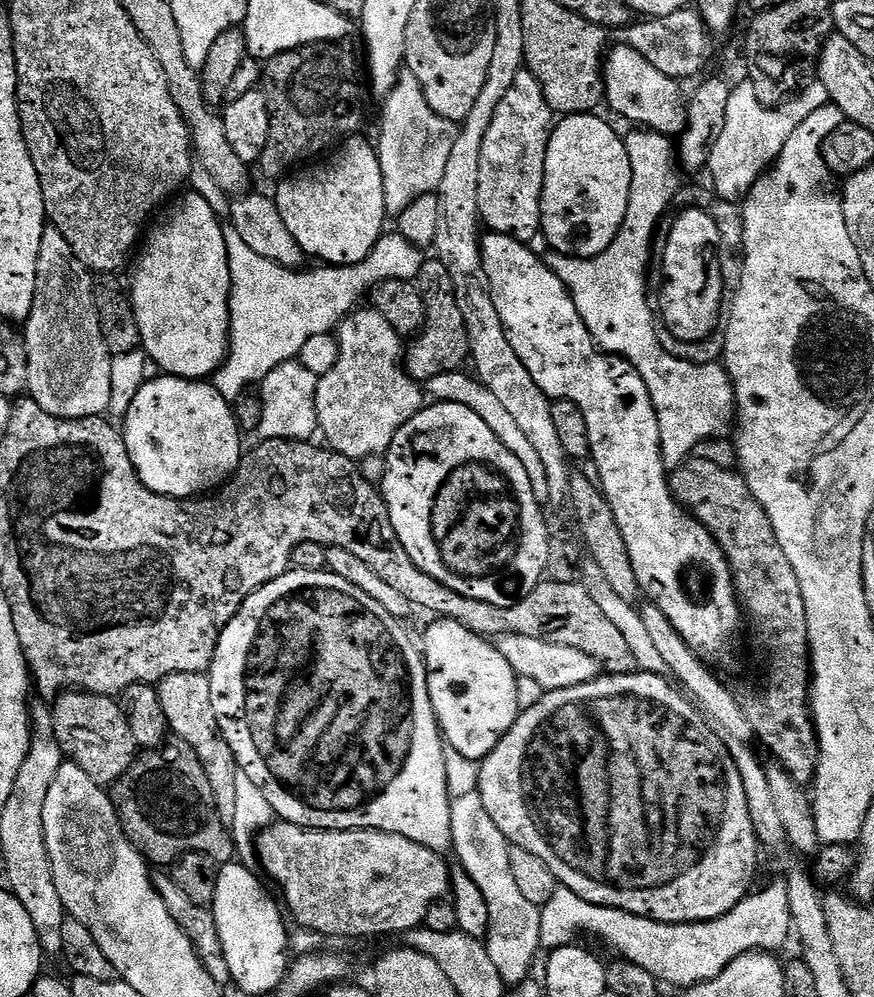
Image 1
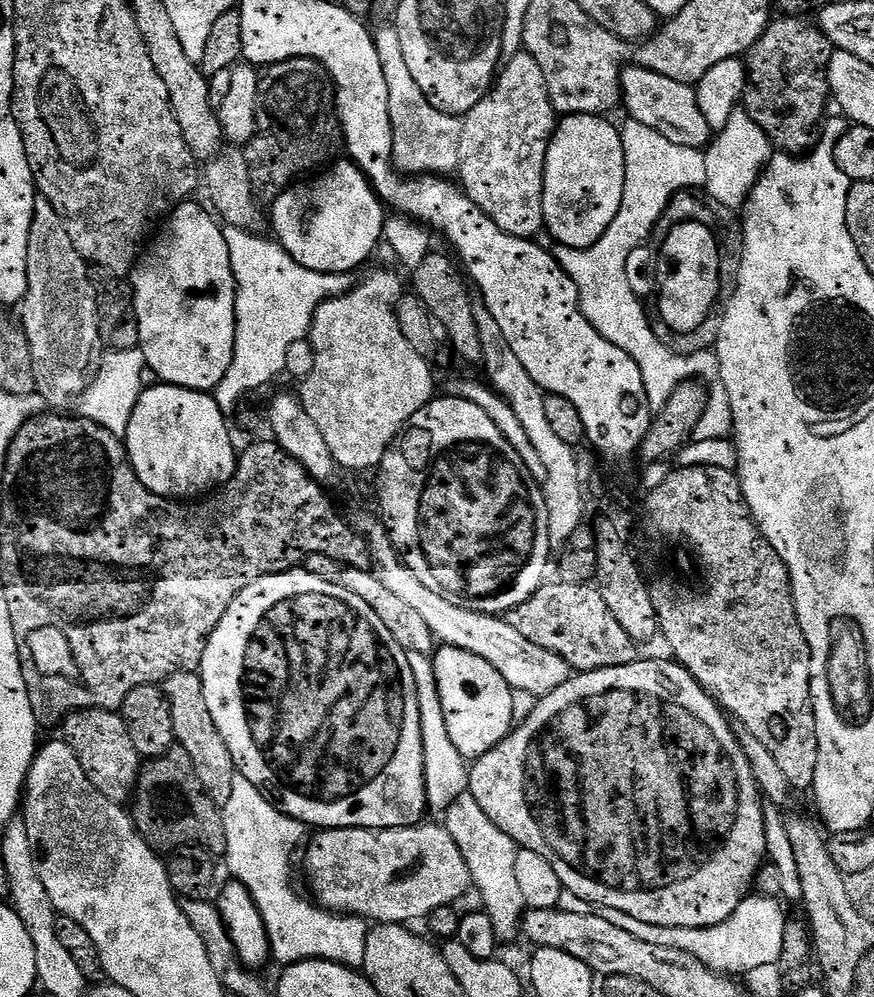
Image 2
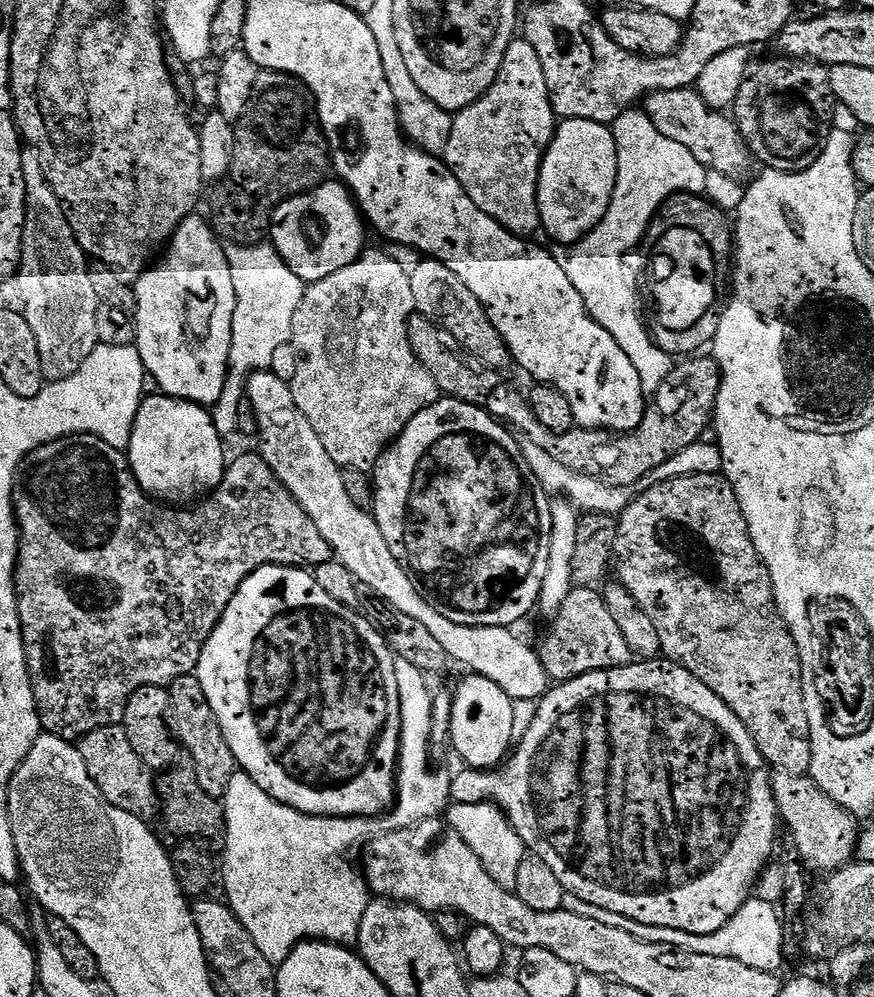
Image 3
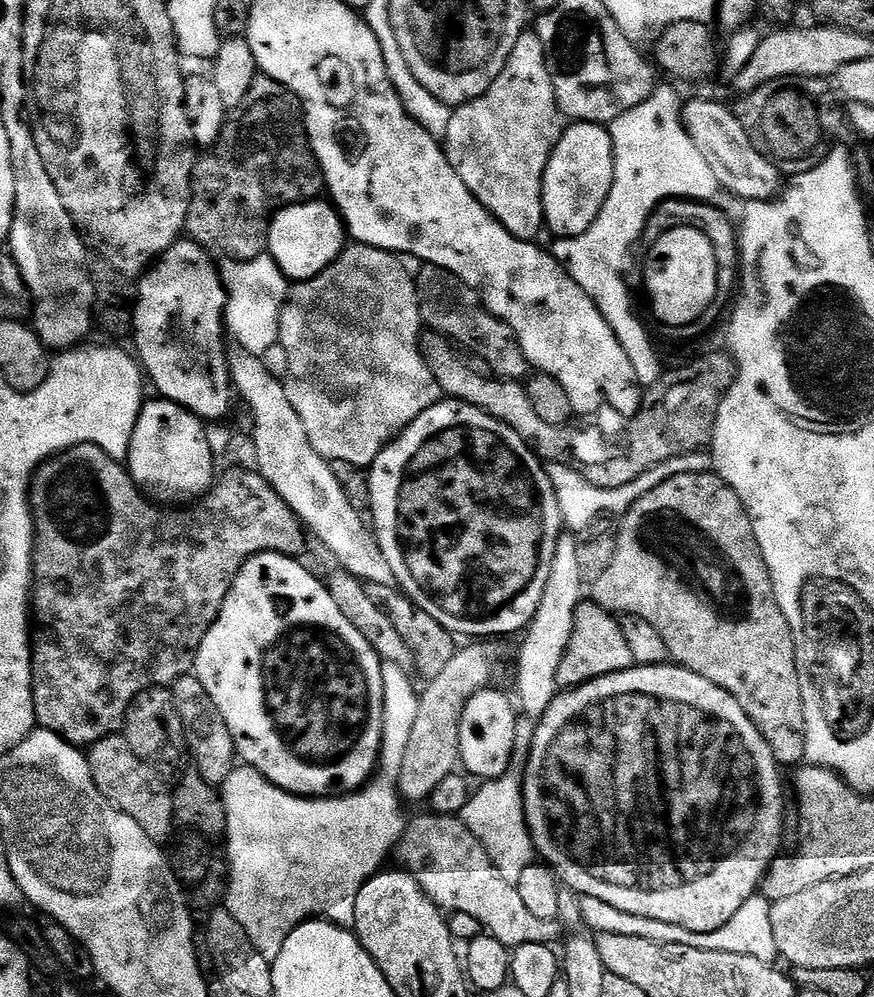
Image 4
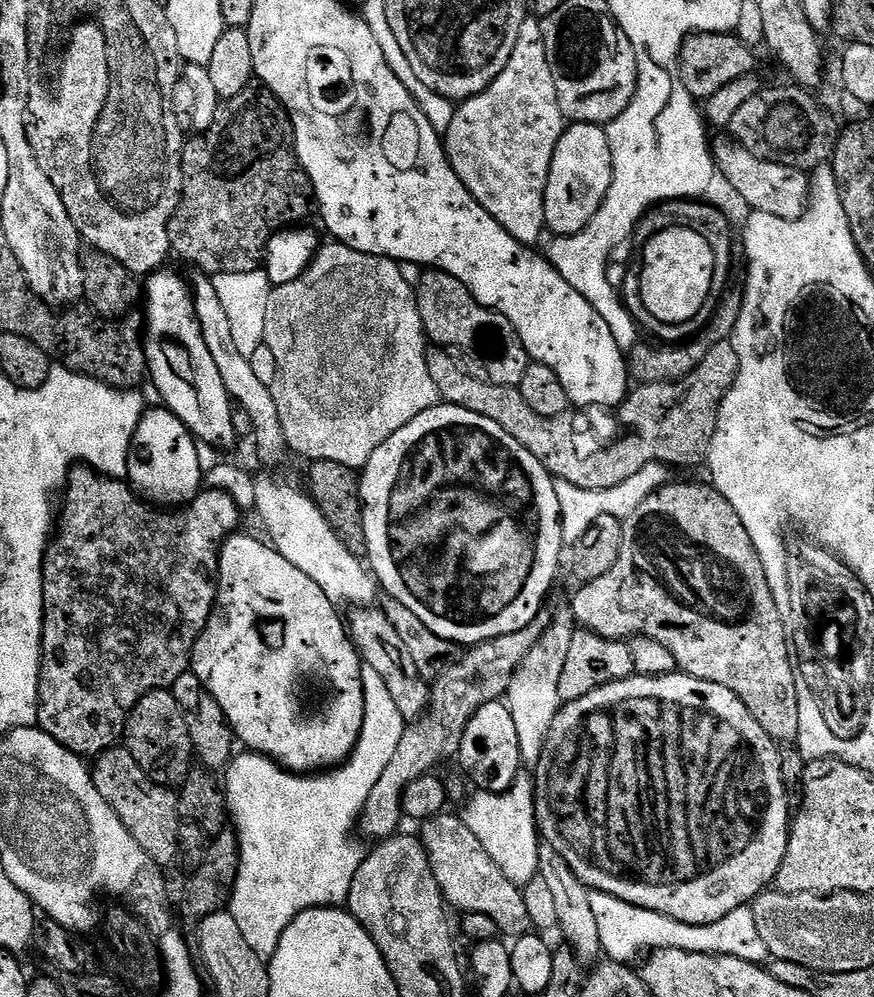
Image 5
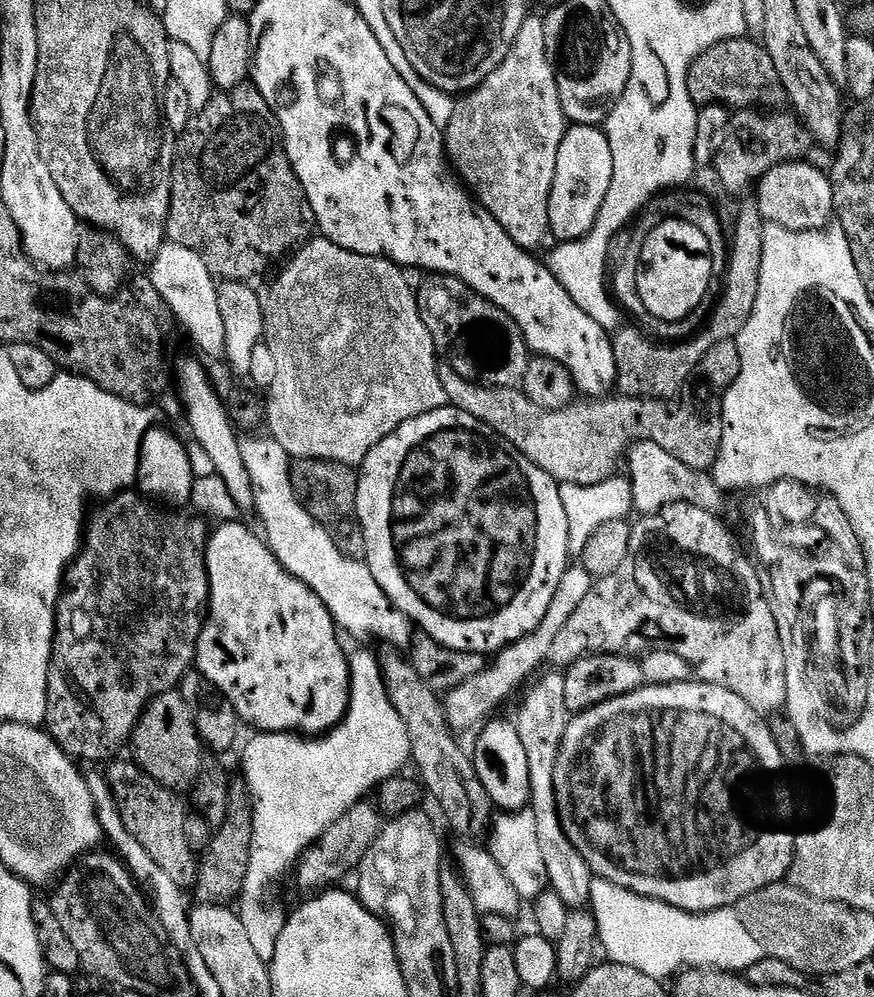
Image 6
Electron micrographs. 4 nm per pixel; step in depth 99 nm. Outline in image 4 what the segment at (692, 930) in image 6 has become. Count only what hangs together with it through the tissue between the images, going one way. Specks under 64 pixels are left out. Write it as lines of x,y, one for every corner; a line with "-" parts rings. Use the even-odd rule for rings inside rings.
757,894
749,898
722,926
713,932
691,932
682,930
682,926
670,926
666,922
654,922
650,918
638,918
634,914
626,914
622,910
614,910
614,906
606,906
606,902
598,902
598,898
583,896
580,899
579,910
582,914
592,908
592,926
595,933
622,934
634,938
646,938
657,940
659,944
681,944
682,946
694,946
698,950
722,950
726,954
746,954
750,958
758,958
758,962
766,962
770,965
777,963
780,951
778,942
774,942
774,926
770,926
770,910
772,904
763,894

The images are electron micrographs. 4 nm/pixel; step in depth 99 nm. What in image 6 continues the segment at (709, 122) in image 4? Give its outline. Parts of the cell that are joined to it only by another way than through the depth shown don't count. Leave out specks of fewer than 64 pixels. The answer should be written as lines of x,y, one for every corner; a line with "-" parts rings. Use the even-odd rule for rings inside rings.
808,163
779,164
760,177
754,188
754,203
765,222
795,232
819,232
829,227
834,216
832,181
825,169
823,172
822,169

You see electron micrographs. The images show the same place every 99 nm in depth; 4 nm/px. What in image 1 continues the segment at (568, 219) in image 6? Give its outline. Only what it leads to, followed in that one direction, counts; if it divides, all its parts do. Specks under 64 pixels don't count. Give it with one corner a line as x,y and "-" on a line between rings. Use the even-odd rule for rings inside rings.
568,114
563,117
564,120
555,125
551,136
548,138
548,149
544,154
544,185
540,191
540,227
539,231
544,232
544,236
548,239
548,244
552,247
553,253
561,256
578,256
587,258
589,256
597,256
602,254
610,246
610,242
614,242
614,238
618,234
618,230
624,221
624,215
628,209
628,195
632,189
632,167
630,166
630,158
626,154
626,146
624,145
621,133
616,133
602,117
597,114

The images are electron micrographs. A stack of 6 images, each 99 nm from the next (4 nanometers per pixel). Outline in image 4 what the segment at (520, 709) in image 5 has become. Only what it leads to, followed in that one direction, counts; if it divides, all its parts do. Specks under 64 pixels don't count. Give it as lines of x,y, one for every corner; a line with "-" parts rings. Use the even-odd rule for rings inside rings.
562,534
554,550
554,562
550,562
550,578
546,578
542,602
538,602
538,610
523,633
524,645
521,646
520,657
516,660
515,699
518,701
519,711
525,717
543,716
558,694
558,666
562,666
562,654
566,654
566,646
570,646
570,634
574,634
574,614
582,602
583,596
580,595
583,592
585,595
586,581
582,578
582,570
578,570
576,536

